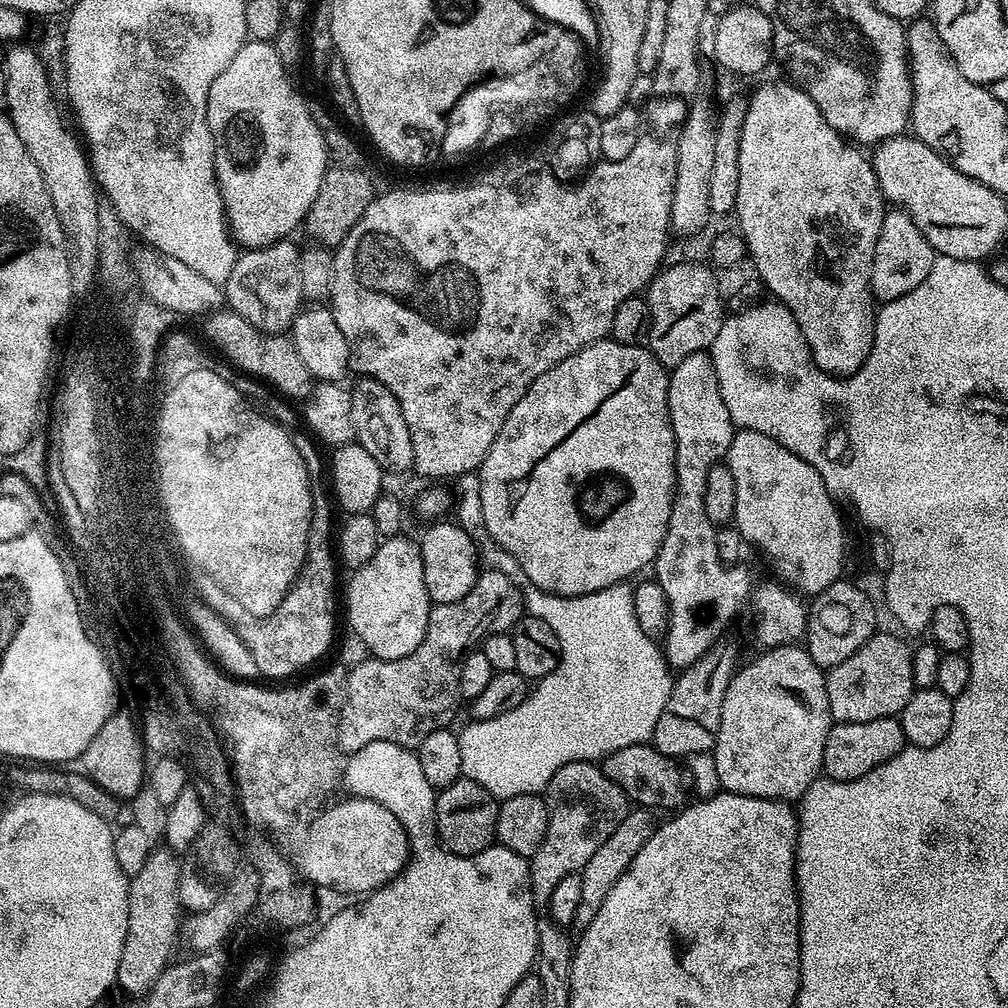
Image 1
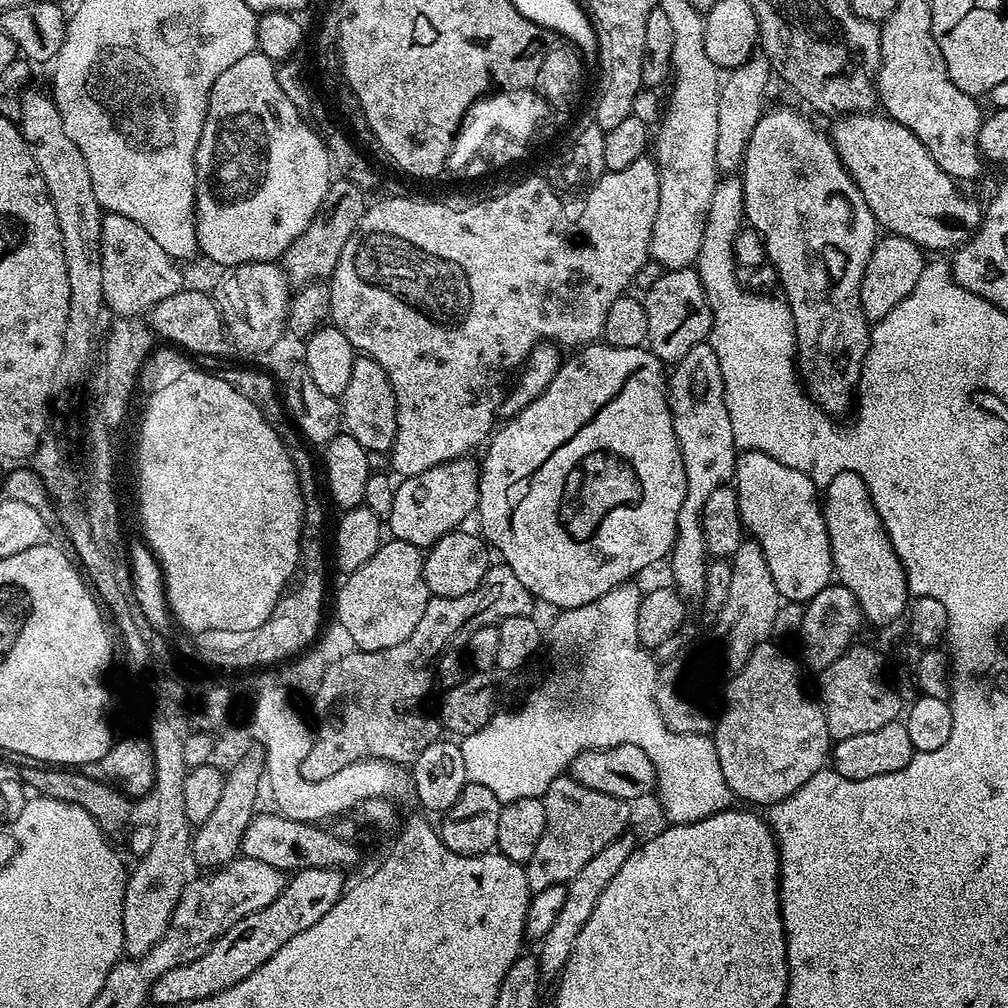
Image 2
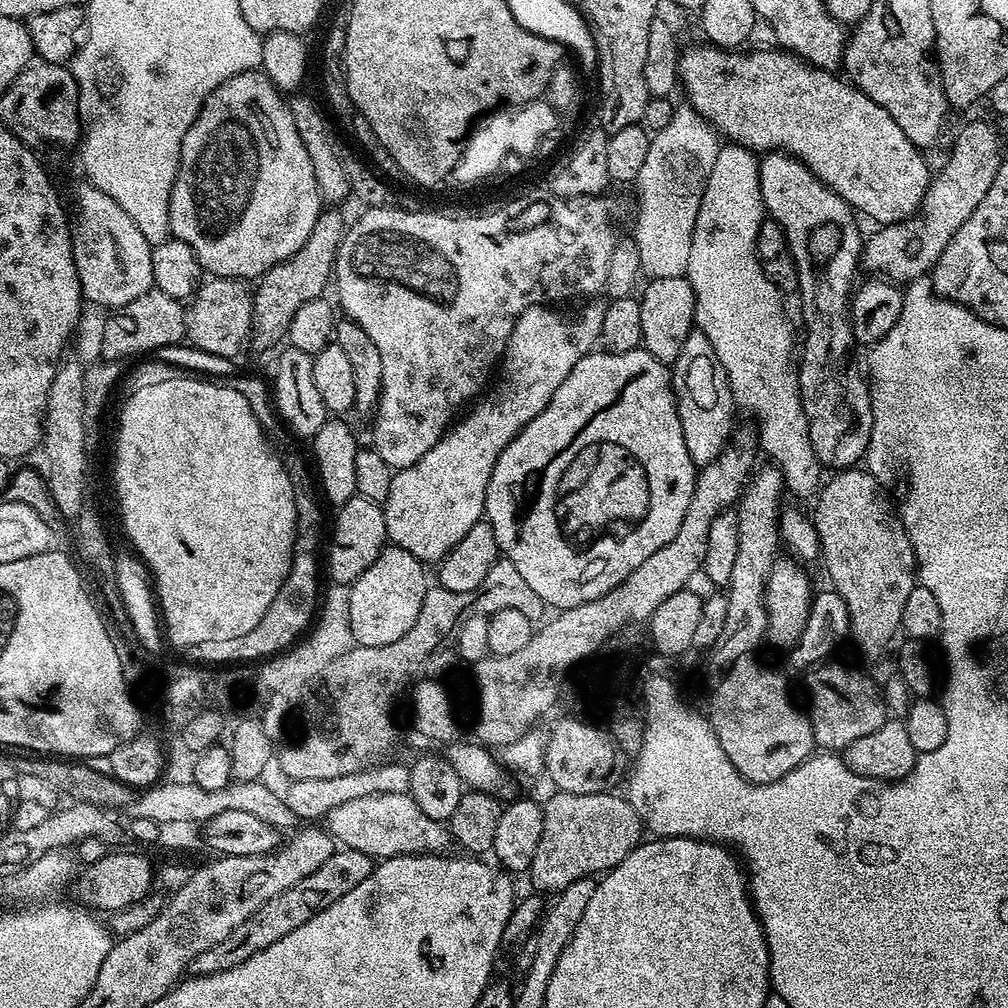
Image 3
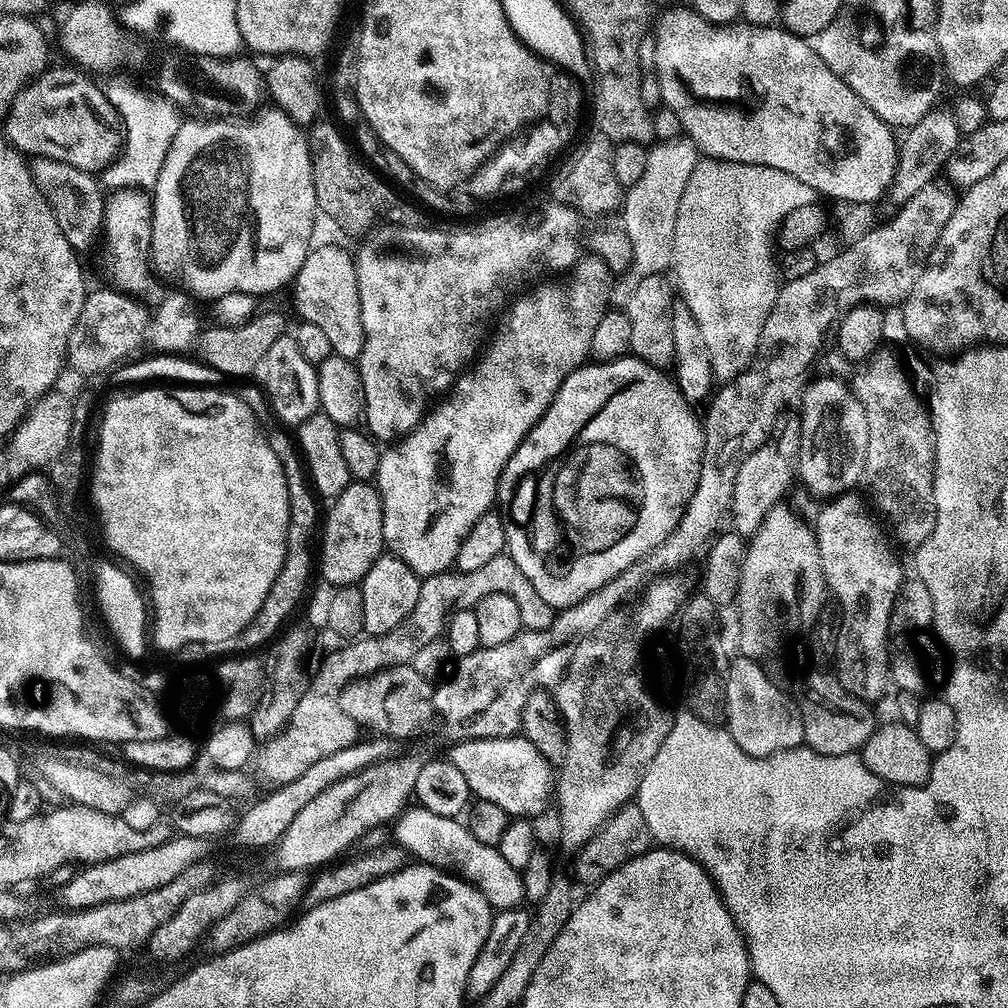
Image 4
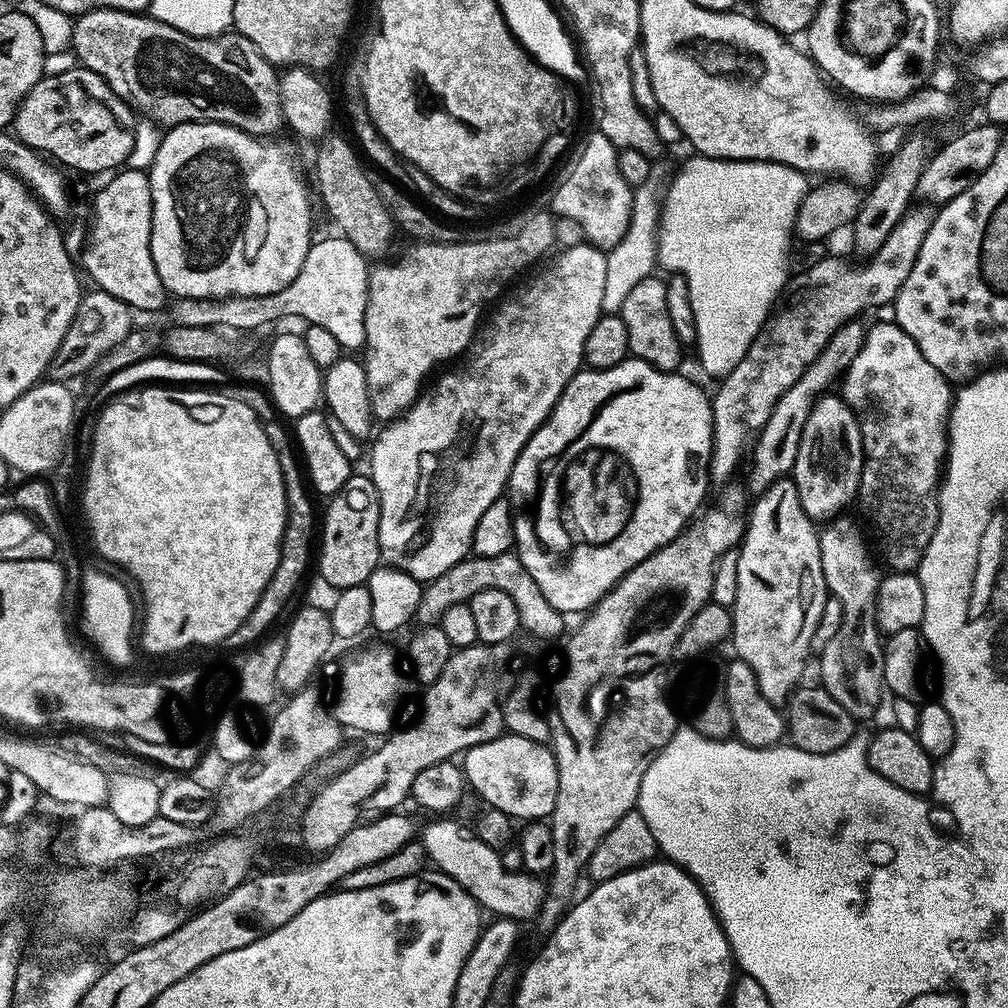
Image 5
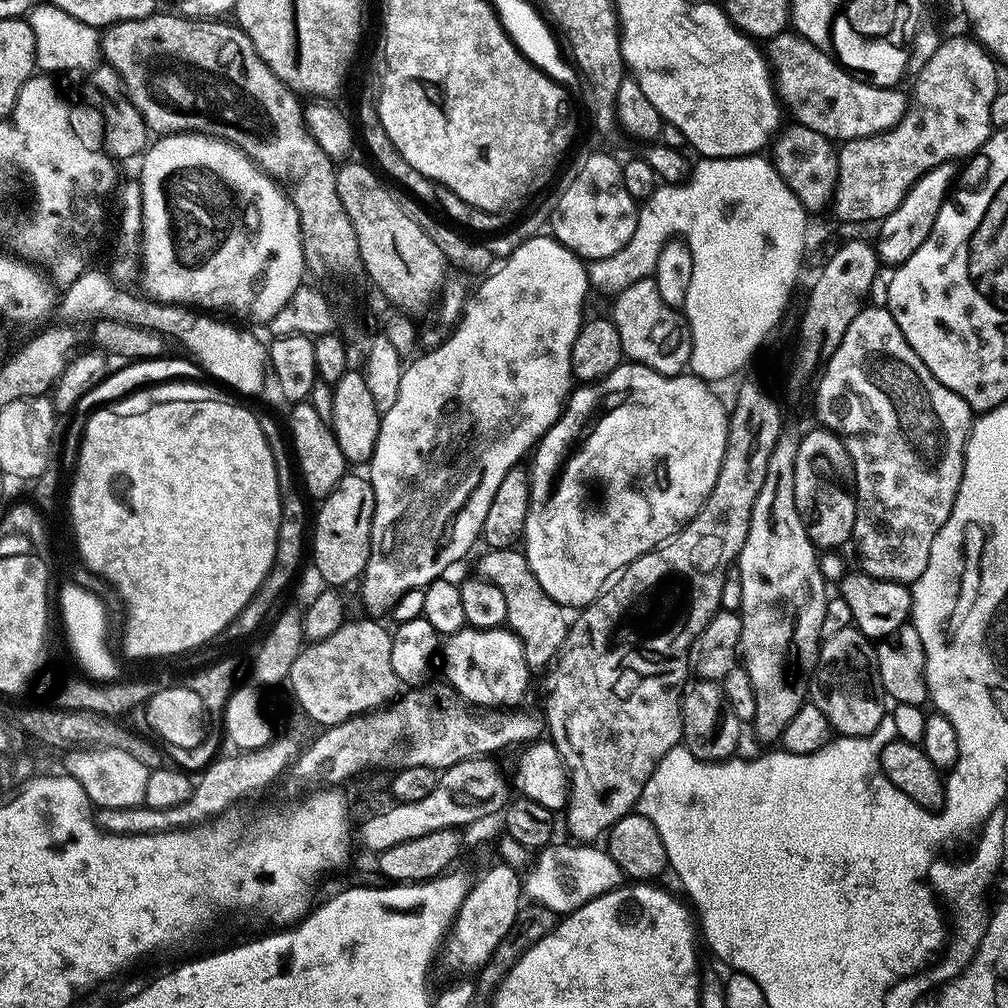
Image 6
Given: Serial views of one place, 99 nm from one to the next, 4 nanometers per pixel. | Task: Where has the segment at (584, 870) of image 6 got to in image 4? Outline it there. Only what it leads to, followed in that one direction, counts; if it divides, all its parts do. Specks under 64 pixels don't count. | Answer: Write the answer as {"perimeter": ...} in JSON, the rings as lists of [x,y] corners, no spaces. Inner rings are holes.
{"perimeter":[[[408,806],[396,817],[391,828],[396,835],[395,843],[409,857],[421,864],[431,864],[433,868],[443,868],[453,876],[459,876],[466,883],[474,885],[492,903],[493,909],[520,908],[525,903],[521,873],[510,866],[506,858],[502,858],[499,847],[491,848],[478,842],[474,834],[470,834],[467,823],[461,822],[457,817],[430,814],[430,810],[425,808]]]}

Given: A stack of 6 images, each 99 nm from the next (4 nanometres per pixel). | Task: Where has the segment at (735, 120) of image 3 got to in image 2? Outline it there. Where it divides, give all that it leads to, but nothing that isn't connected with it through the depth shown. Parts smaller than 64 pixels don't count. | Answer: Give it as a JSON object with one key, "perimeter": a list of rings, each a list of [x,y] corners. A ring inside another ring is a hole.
{"perimeter":[[[875,111],[870,112],[849,112],[841,115],[840,120],[833,128],[830,128],[830,139],[834,147],[836,147],[836,153],[840,155],[840,161],[846,166],[846,170],[854,178],[854,182],[858,186],[858,190],[862,190],[862,198],[866,198],[866,206],[870,206],[870,210],[874,214],[877,225],[885,233],[901,236],[906,238],[910,242],[919,244],[921,248],[925,250],[931,250],[933,253],[940,254],[943,248],[949,248],[949,250],[955,250],[960,247],[961,244],[965,244],[967,240],[976,233],[977,228],[980,227],[982,219],[982,208],[981,205],[976,205],[974,201],[968,196],[963,196],[959,192],[957,181],[953,180],[951,176],[946,174],[946,170],[942,170],[942,166],[938,166],[938,162],[934,162],[934,158],[930,158],[930,150],[926,150],[926,146],[920,141],[910,130],[906,130],[906,126],[902,126],[898,121],[893,120],[891,116],[887,114],[879,114],[876,116]]]}

